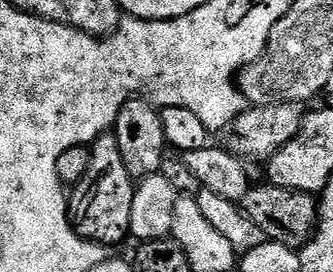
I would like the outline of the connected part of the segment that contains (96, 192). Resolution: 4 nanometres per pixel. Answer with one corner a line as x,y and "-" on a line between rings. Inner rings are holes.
115,133
100,135
90,146
92,159
86,176
71,191
68,217
76,235
85,242
96,242
102,247
116,246
125,237
129,237
132,225
130,212
134,208
136,186
126,164
122,164
122,152
118,152
118,140

